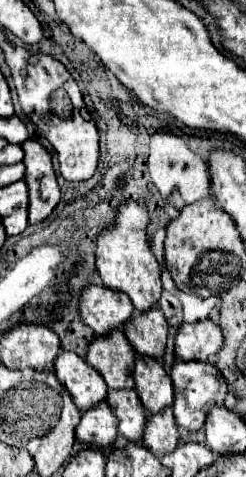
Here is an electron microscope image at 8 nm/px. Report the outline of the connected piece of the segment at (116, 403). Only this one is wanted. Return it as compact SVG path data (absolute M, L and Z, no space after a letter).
M111 389L105 401L113 409L113 415L119 419L119 433L129 441L141 439L147 423L147 413L135 389Z

